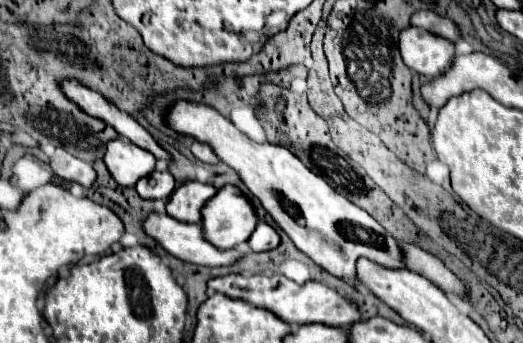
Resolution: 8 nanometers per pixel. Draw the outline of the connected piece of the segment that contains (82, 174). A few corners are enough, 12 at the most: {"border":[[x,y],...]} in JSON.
{"border":[[54,150],[50,166],[56,176],[90,188],[96,170],[88,162]]}

